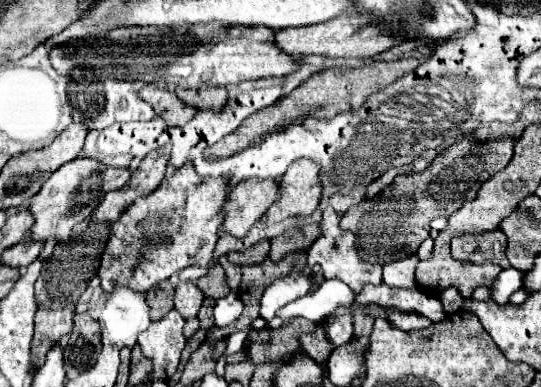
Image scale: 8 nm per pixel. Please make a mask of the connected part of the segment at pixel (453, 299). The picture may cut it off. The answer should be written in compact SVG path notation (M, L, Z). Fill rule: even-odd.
M445 288L439 296L437 296L445 308L447 314L453 314L459 310L459 306L463 304L463 296L459 296L457 288Z

